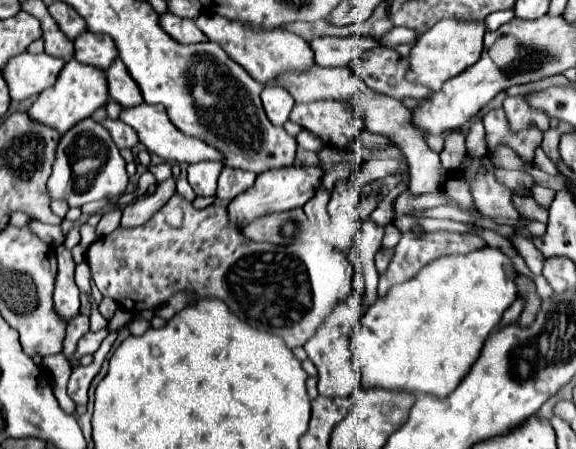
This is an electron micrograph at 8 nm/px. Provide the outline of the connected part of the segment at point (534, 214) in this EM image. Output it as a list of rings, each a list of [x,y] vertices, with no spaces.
[[[516,196],[516,208],[520,208],[520,214],[524,218],[530,218],[530,220],[538,220],[538,222],[546,222],[548,220],[548,210],[540,208],[532,196]]]

